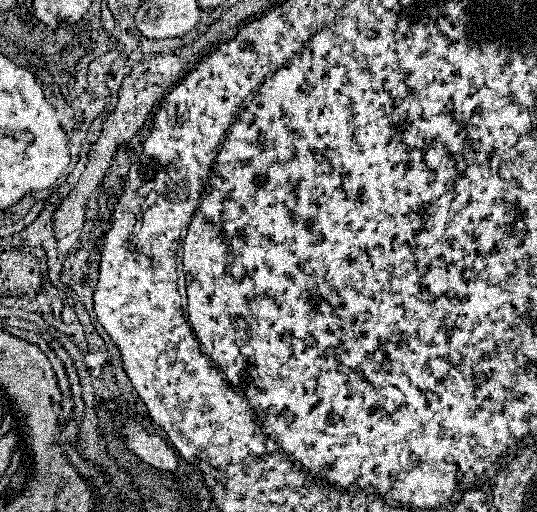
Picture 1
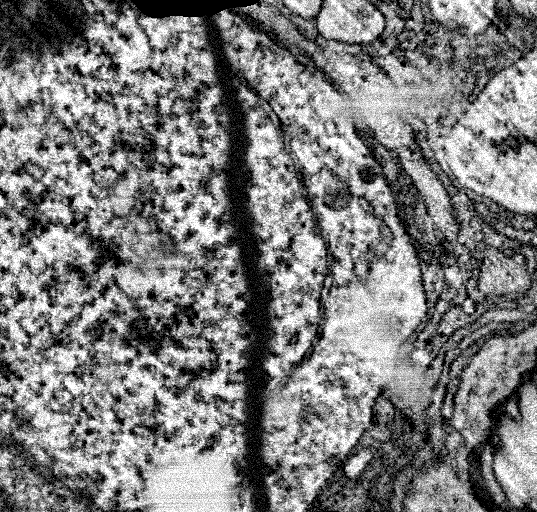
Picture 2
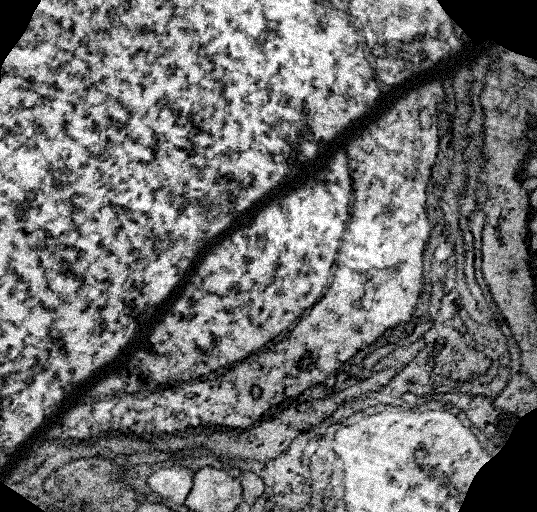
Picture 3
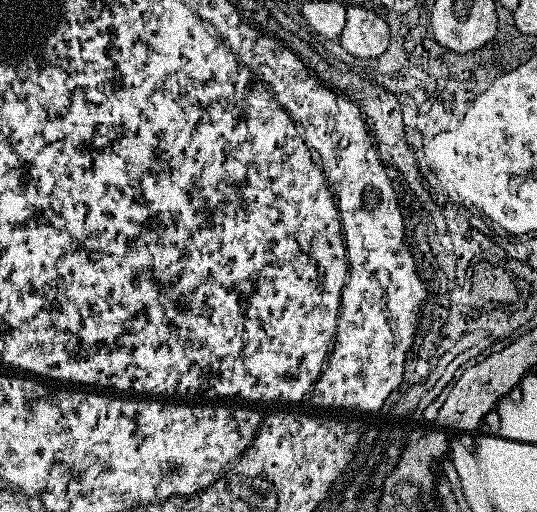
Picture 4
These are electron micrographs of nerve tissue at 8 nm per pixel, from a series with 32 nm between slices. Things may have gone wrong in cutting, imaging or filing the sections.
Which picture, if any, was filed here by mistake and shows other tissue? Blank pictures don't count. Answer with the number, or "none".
none

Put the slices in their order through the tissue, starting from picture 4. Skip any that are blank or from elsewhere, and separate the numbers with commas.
4, 3, 2, 1

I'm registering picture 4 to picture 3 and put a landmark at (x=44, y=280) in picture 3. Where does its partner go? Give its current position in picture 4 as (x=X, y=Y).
(x=76, y=125)

